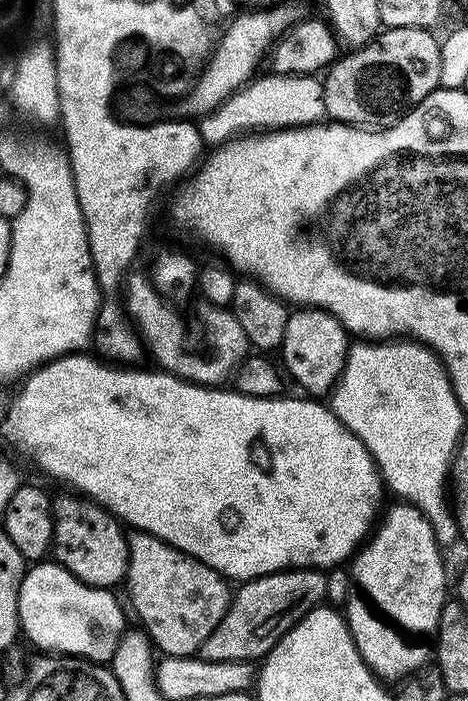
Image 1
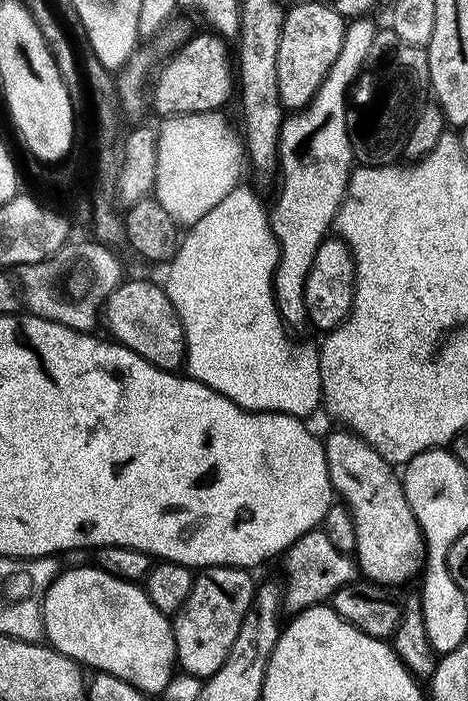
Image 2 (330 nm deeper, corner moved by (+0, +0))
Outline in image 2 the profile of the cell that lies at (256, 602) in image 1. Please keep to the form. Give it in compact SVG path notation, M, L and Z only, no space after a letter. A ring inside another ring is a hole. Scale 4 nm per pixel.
M313 530L302 534L283 553L284 572L288 575L288 585L283 585L283 607L289 613L303 612L315 604L331 601L332 596L342 586L353 583L358 576L358 565L351 555L340 552L340 548L324 533L324 530Z

